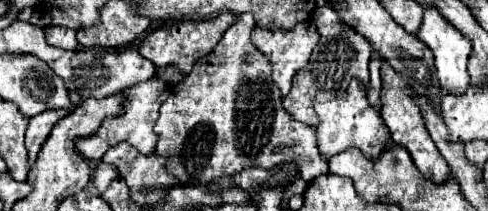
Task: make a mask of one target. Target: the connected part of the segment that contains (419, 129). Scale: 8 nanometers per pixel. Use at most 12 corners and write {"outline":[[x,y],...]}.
{"outline":[[381,67],[381,117],[415,167],[439,185],[449,165],[425,131],[407,83]]}

